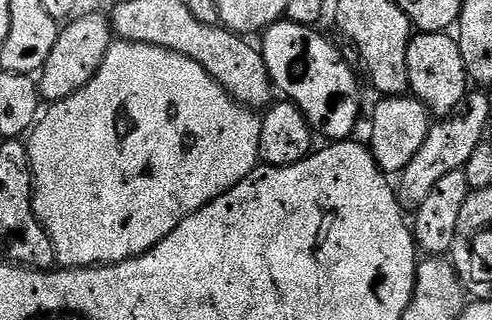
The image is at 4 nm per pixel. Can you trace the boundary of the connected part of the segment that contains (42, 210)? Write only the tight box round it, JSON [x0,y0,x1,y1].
[26,41,261,268]

